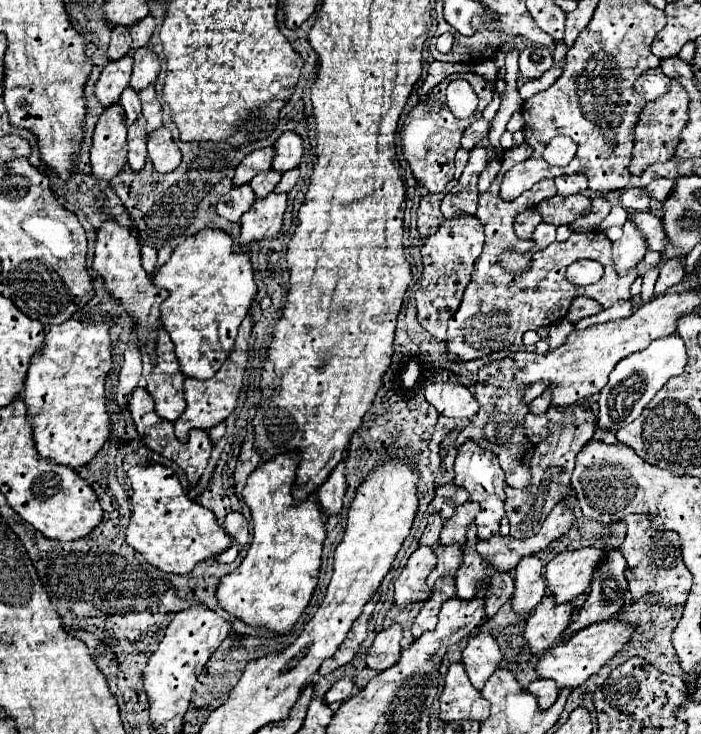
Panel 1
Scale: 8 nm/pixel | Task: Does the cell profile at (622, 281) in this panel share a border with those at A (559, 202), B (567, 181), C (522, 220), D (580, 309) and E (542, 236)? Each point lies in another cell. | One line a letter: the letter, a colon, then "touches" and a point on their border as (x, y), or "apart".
A: touches (545, 198)
B: touches (555, 186)
C: touches (515, 219)
D: touches (585, 296)
E: touches (541, 247)

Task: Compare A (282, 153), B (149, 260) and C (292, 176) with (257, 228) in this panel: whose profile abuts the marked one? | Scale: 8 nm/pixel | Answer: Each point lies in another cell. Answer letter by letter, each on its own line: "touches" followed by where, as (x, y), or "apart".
A: apart
B: apart
C: touches (281, 192)

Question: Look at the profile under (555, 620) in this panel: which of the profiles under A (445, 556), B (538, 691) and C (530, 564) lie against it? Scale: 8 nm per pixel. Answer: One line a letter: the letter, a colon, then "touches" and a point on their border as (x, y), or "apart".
A: apart
B: apart
C: touches (534, 608)

